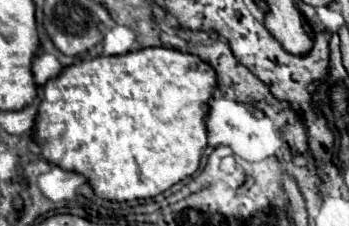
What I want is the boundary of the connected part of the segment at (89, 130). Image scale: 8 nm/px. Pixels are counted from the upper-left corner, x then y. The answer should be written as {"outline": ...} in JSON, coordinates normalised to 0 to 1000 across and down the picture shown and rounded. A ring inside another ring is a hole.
{"outline":[[[424,208],[361,243],[287,243],[229,270],[126,376],[97,624],[120,650],[132,712],[241,774],[292,881],[430,881],[562,765],[579,668],[596,642],[596,447],[619,376],[619,314],[596,270],[481,208]]]}

